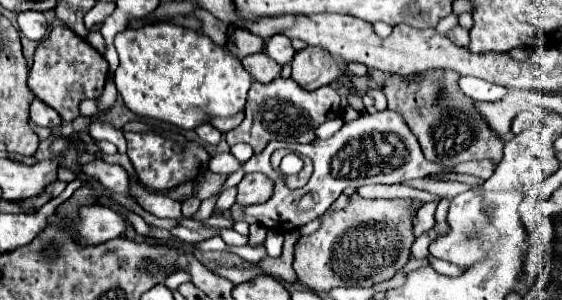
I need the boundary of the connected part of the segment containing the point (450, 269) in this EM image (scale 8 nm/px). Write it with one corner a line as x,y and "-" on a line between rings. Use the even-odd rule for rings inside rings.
433,256
429,258
429,262
431,262
431,266
433,266
437,272
441,272
441,274
445,274
445,276
459,276
459,274
463,274
463,268
455,266
455,264
449,264
449,262
443,262
443,260
435,260

